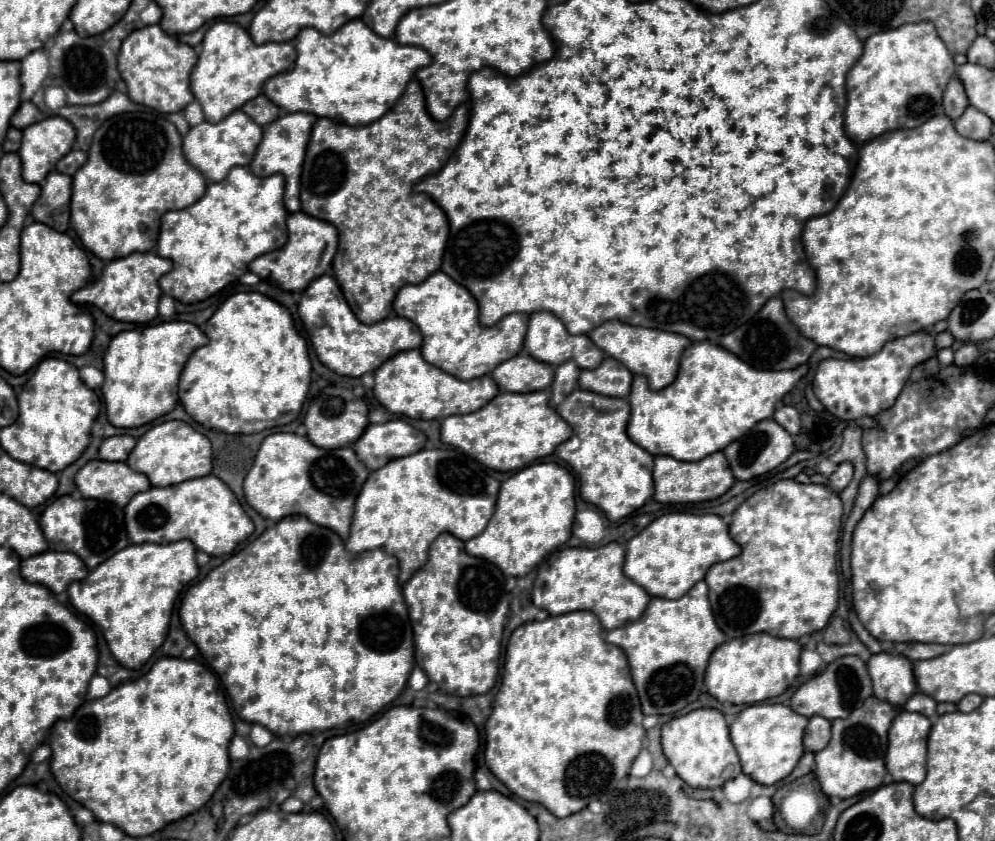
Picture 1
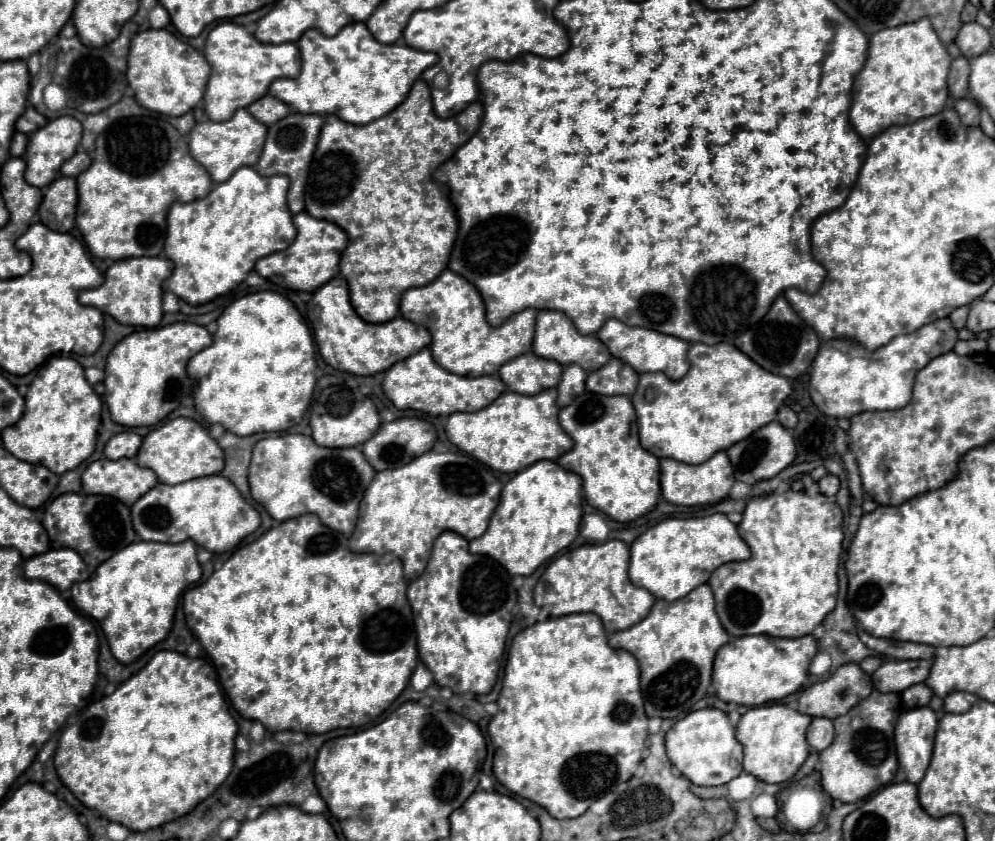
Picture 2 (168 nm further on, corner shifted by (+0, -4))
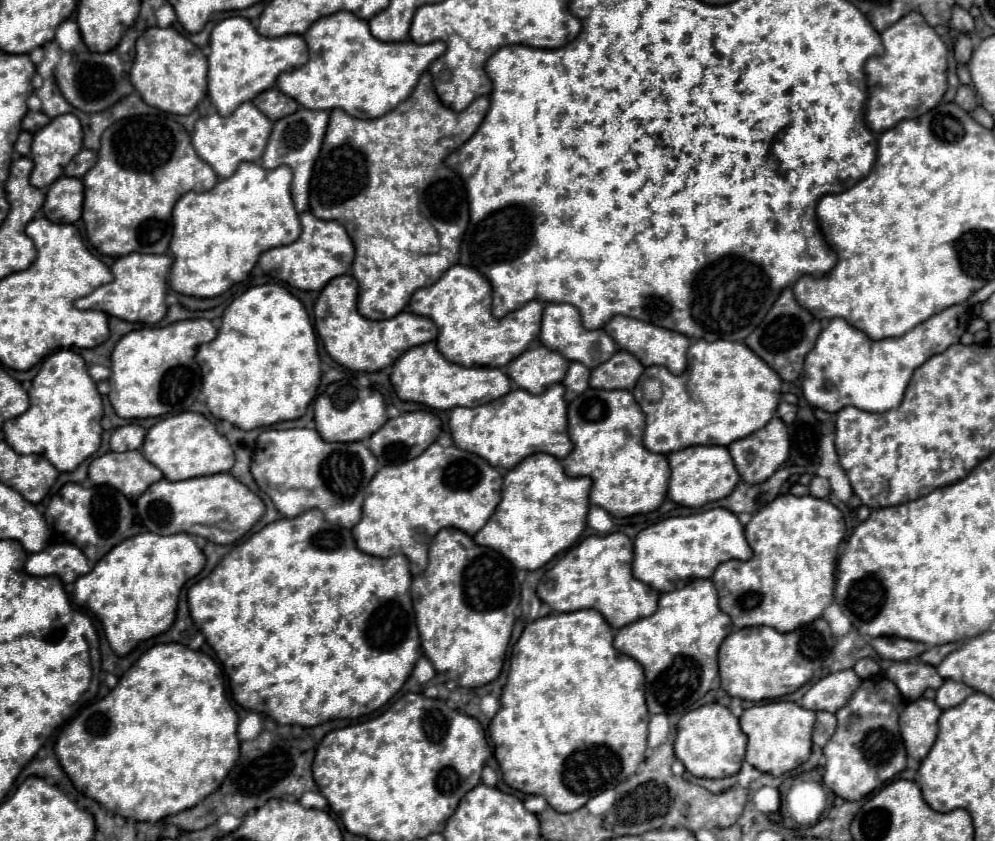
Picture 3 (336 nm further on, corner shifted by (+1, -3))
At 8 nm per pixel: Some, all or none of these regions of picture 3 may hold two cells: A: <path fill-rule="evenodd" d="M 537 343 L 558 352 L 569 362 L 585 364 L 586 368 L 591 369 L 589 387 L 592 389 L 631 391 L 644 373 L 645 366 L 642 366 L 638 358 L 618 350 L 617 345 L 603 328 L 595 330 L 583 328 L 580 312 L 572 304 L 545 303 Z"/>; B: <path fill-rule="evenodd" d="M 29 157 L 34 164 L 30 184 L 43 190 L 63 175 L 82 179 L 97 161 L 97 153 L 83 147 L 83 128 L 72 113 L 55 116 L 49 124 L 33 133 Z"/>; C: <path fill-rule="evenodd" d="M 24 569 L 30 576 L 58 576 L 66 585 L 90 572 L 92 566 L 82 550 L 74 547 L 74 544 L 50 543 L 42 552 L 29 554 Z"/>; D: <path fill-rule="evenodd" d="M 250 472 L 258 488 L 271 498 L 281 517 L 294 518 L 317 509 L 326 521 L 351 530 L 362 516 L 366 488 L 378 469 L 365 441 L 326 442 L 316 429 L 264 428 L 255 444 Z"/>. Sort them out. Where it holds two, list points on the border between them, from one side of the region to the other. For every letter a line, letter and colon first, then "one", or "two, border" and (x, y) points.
A: two, border (617, 349), (605, 362), (591, 369)
B: two, border (83, 147), (63, 168), (63, 174)
C: one
D: one

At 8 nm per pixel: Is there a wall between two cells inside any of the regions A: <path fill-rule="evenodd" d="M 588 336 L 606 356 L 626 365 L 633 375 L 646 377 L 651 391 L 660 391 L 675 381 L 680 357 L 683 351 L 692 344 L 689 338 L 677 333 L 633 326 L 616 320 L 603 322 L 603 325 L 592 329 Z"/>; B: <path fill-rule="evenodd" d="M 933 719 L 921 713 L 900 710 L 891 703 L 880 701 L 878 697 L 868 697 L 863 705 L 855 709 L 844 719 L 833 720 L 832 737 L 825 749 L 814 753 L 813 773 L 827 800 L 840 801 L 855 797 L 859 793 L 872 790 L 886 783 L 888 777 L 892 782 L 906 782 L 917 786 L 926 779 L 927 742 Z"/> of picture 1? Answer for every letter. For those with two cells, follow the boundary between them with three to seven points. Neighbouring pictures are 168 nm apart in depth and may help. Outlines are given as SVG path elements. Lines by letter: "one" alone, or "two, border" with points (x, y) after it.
A: one
B: two, border (899, 711), (892, 720), (887, 732), (884, 767), (888, 776)

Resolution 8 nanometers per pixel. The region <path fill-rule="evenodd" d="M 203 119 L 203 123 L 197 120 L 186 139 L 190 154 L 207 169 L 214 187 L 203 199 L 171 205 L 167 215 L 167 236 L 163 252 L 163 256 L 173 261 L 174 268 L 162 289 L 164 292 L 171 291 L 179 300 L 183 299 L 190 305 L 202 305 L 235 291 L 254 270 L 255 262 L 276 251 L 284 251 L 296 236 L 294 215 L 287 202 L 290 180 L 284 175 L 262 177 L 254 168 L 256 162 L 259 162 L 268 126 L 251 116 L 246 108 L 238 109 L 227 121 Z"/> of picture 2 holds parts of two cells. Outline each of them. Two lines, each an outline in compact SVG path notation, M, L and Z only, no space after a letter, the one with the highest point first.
M246 108L238 109L227 121L212 121L203 118L197 120L193 130L186 137L188 149L198 163L207 169L214 184L227 181L236 169L244 166L254 166L259 162L260 154L268 132L268 126L251 116Z
M244 166L227 181L214 184L203 199L173 203L167 215L163 256L173 261L174 268L163 283L164 292L171 291L190 305L211 302L235 291L259 259L287 249L296 236L287 202L289 187L287 176L262 177L254 166Z

